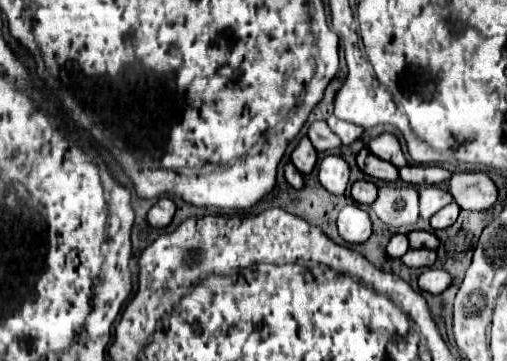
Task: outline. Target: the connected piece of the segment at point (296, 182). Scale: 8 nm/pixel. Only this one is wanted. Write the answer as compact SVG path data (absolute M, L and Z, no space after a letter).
M292 164L286 166L286 180L288 180L288 184L290 184L292 188L296 188L296 190L300 190L300 188L304 186L304 178L302 178L302 174L300 174Z

